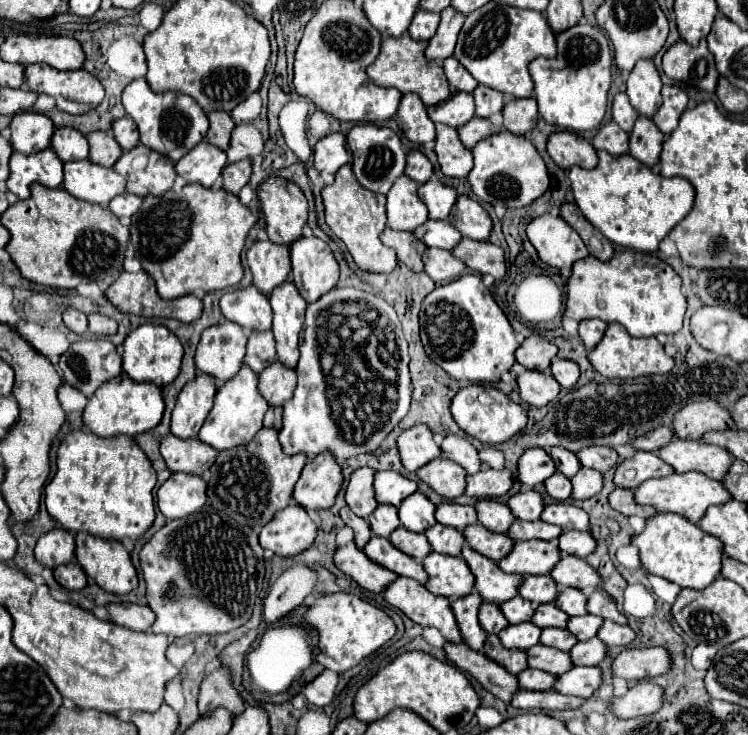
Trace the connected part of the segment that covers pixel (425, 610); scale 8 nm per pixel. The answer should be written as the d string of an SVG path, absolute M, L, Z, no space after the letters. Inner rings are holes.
M398 578L392 582L384 596L392 606L400 608L416 624L438 628L448 642L464 642L460 640L460 630L456 628L456 618L452 616L450 598L436 596L428 592L418 580L408 578Z

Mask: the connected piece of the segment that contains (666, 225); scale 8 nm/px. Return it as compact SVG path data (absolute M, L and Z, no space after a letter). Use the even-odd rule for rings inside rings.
M604 150L598 152L598 166L592 170L584 170L580 166L570 168L570 186L574 192L574 200L580 208L580 212L614 244L630 250L642 250L642 252L656 252L660 240L692 210L694 204L694 186L684 178L662 178L660 174L654 174L648 166L640 164L634 156L612 156Z

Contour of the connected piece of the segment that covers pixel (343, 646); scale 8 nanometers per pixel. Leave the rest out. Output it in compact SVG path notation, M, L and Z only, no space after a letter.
M348 592L324 594L316 604L308 608L304 620L306 624L314 626L320 636L320 642L318 642L320 652L316 660L324 668L334 670L334 672L346 672L354 668L362 658L376 652L382 644L386 644L396 634L396 624L384 610Z

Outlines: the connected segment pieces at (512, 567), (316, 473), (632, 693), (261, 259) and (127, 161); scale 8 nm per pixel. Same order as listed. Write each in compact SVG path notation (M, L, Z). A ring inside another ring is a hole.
M528 540L516 542L514 550L498 562L504 572L510 574L548 574L560 560L560 548L556 542Z
M330 452L314 456L302 470L294 488L294 500L306 510L330 508L342 488L342 480L342 466L336 462L336 456Z
M654 682L634 684L622 698L612 698L612 712L618 718L648 716L660 710L664 702L664 688Z
M256 240L246 252L246 260L254 276L252 282L262 294L268 296L278 284L288 280L288 252L288 244L272 244L272 240Z
M142 144L124 152L120 156L120 160L114 164L114 170L126 178L126 190L140 198L144 198L148 194L162 196L164 192L168 192L172 188L174 178L176 178L174 162L168 160L166 156L160 156L160 152L154 152ZM138 154L146 154L150 158L146 168L142 168L142 170L132 168L132 160Z

